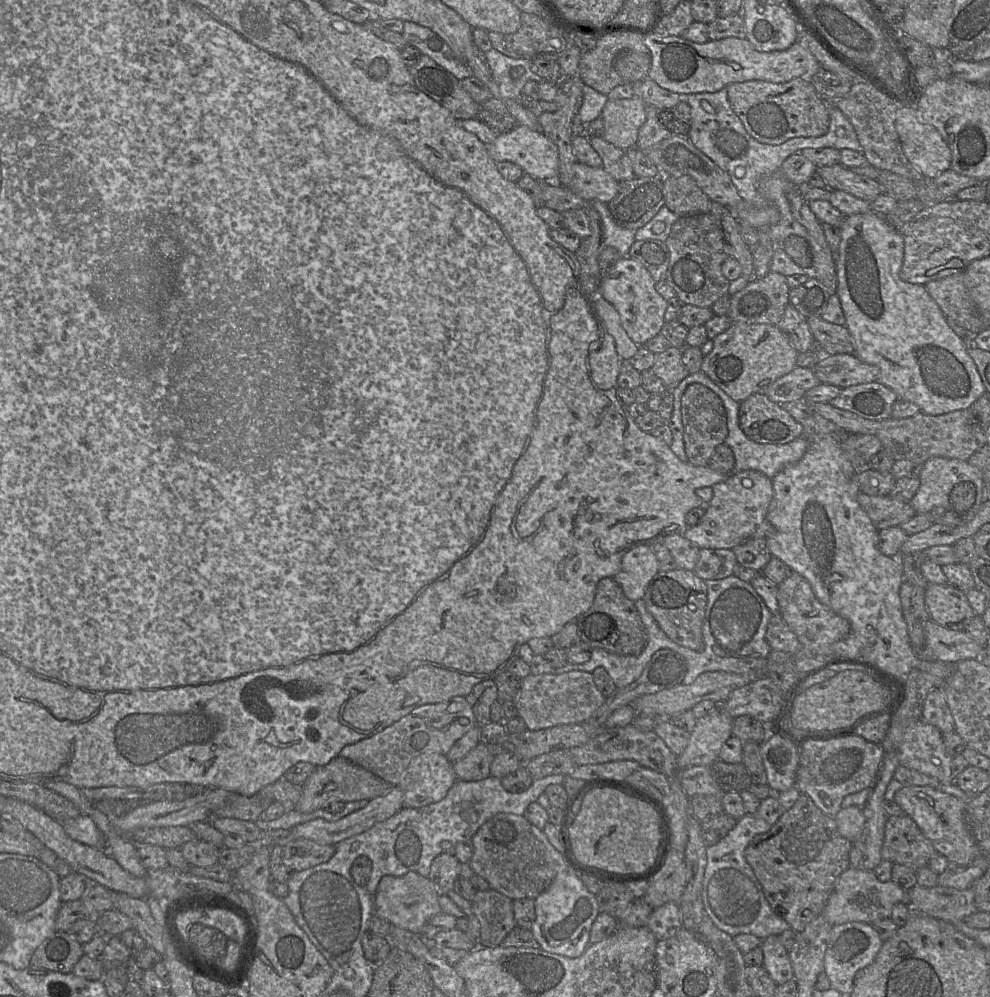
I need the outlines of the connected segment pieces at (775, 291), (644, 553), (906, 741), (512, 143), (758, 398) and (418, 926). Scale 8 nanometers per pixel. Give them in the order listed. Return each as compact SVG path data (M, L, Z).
M770 271L731 296L728 317L734 323L778 326L789 304L789 293L787 277Z
M649 545L628 550L622 557L621 570L613 579L624 595L634 603L643 599L647 586L659 572L658 560Z
M893 716L888 733L881 745L885 752L896 752L900 766L937 778L940 783L953 782L951 774L953 757L947 752L942 732L936 726L922 719L907 724Z
M519 125L507 133L499 133L495 140L487 145L491 158L497 163L509 161L518 165L525 174L541 182L554 182L559 174L558 147L540 130L531 130Z
M754 393L740 402L739 424L749 439L761 444L787 444L803 435L803 426L764 393Z
M416 872L400 877L386 875L381 878L374 895L374 913L395 927L420 935L424 925L441 913L438 898L434 884L428 877Z

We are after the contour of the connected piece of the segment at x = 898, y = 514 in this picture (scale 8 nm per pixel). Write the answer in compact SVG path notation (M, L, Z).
M860 492L857 501L878 531L900 526L916 515L909 501L902 501L890 495L870 496Z

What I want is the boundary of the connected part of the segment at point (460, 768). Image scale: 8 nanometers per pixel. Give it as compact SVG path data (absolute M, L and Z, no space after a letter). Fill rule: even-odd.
M478 743L467 755L453 764L457 780L480 781L490 776L490 764L493 760L490 747Z

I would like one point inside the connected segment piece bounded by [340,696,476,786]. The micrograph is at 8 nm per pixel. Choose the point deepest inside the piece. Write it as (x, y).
(430, 728)

